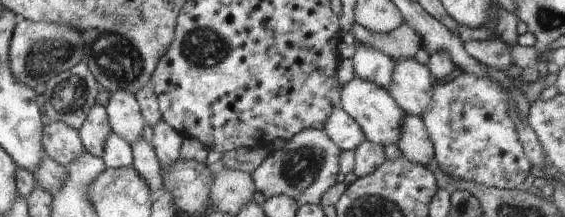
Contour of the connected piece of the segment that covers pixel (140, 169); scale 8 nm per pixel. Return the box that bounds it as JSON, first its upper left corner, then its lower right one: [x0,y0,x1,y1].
[130,137,164,197]

